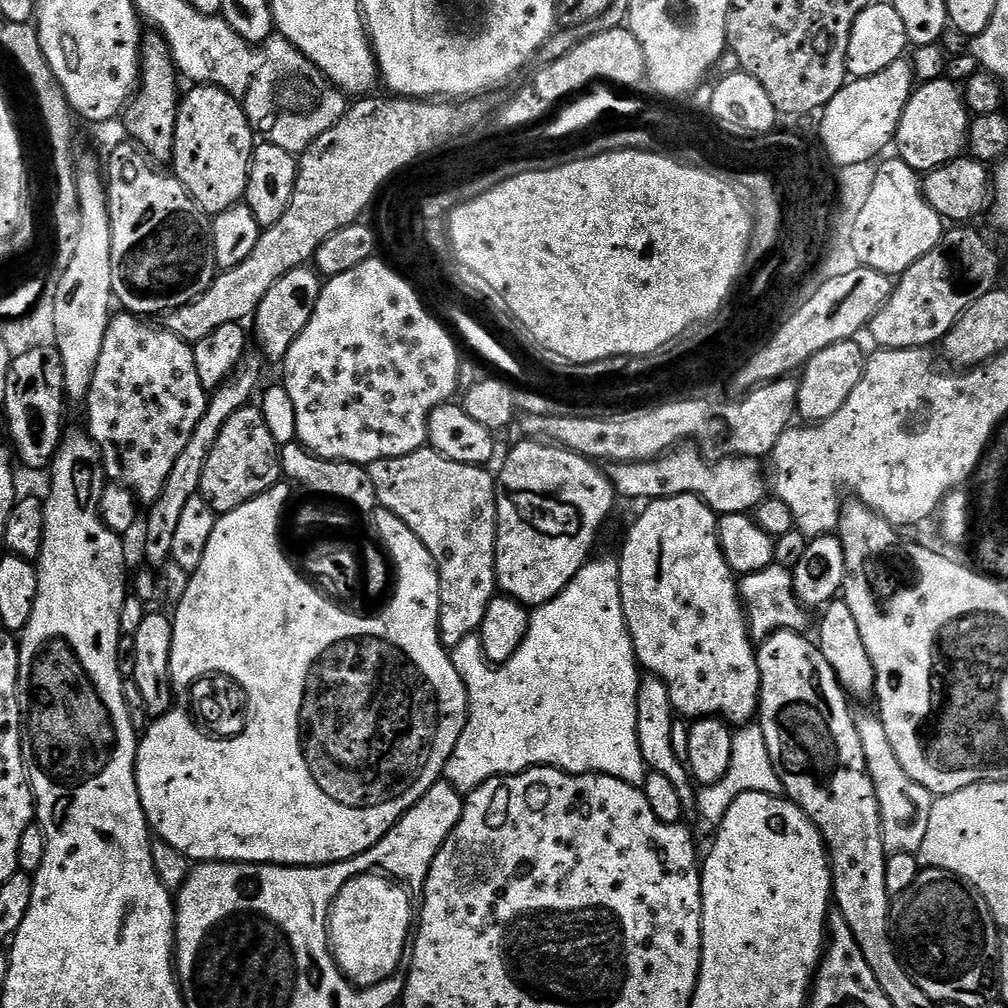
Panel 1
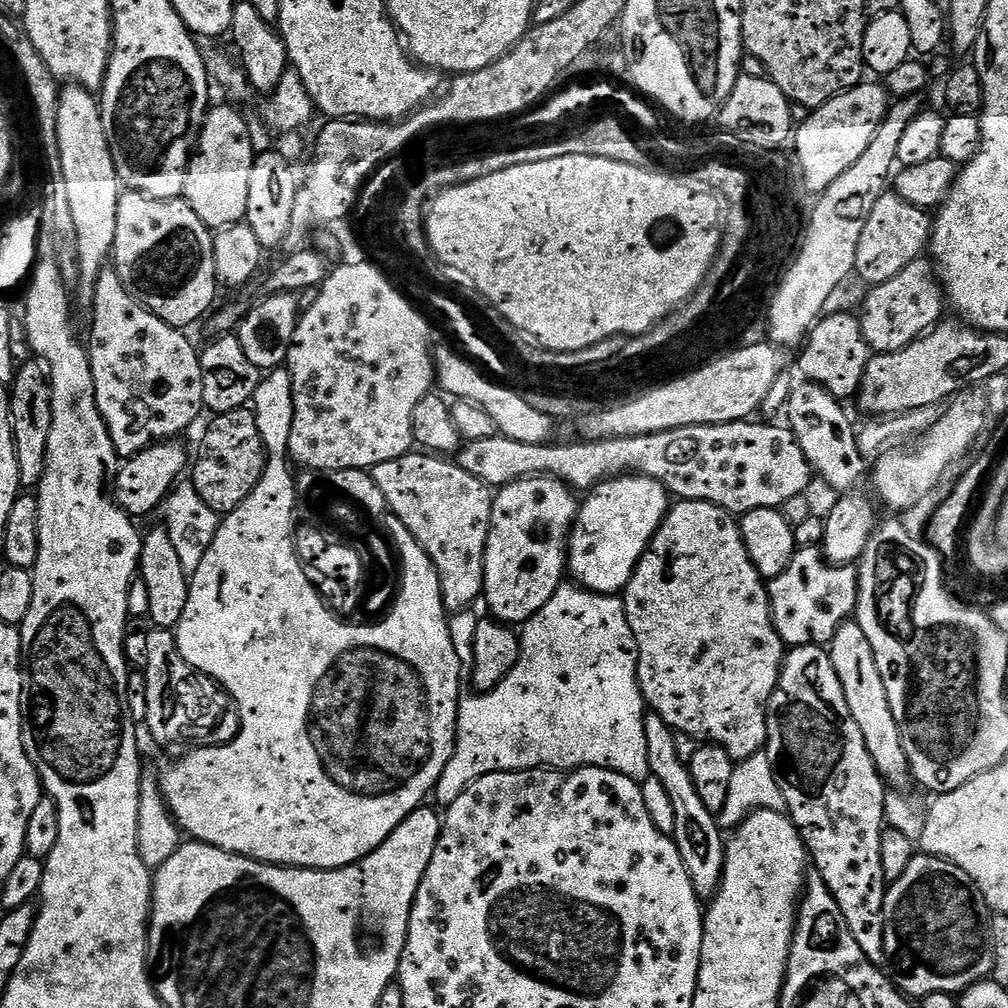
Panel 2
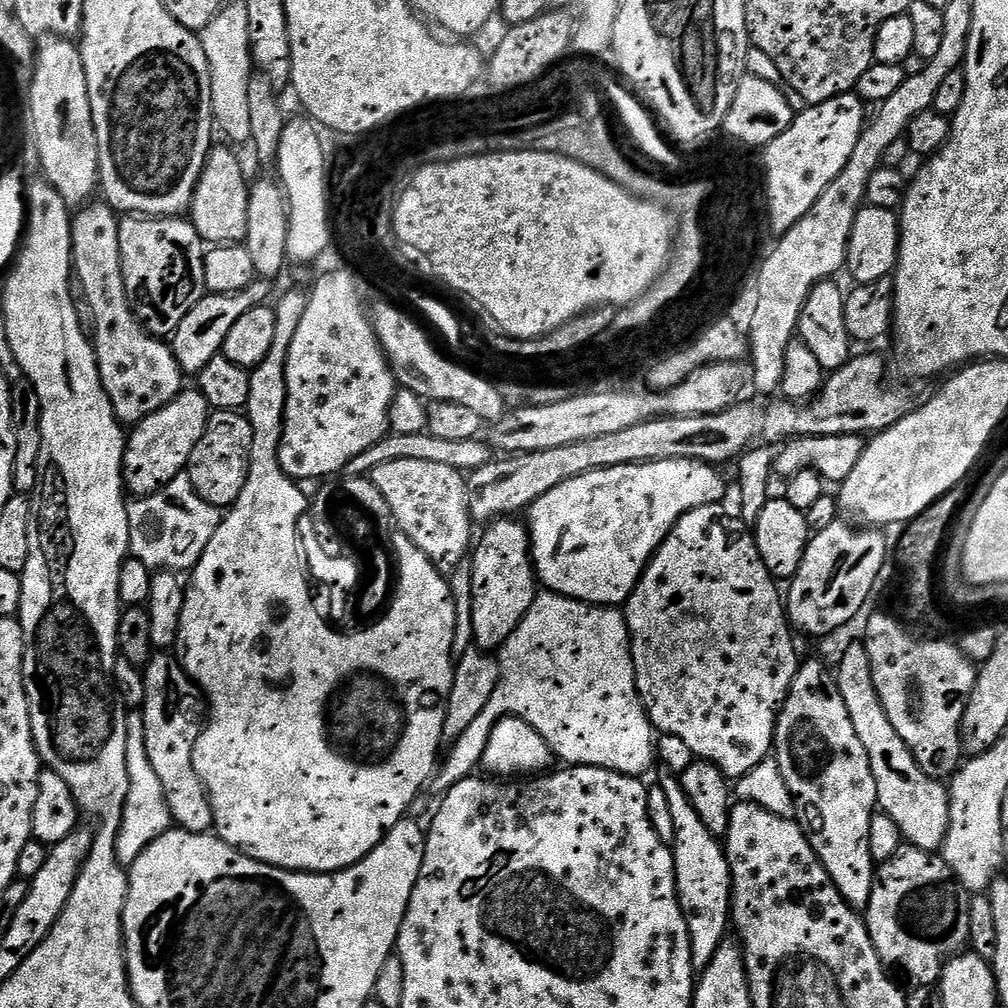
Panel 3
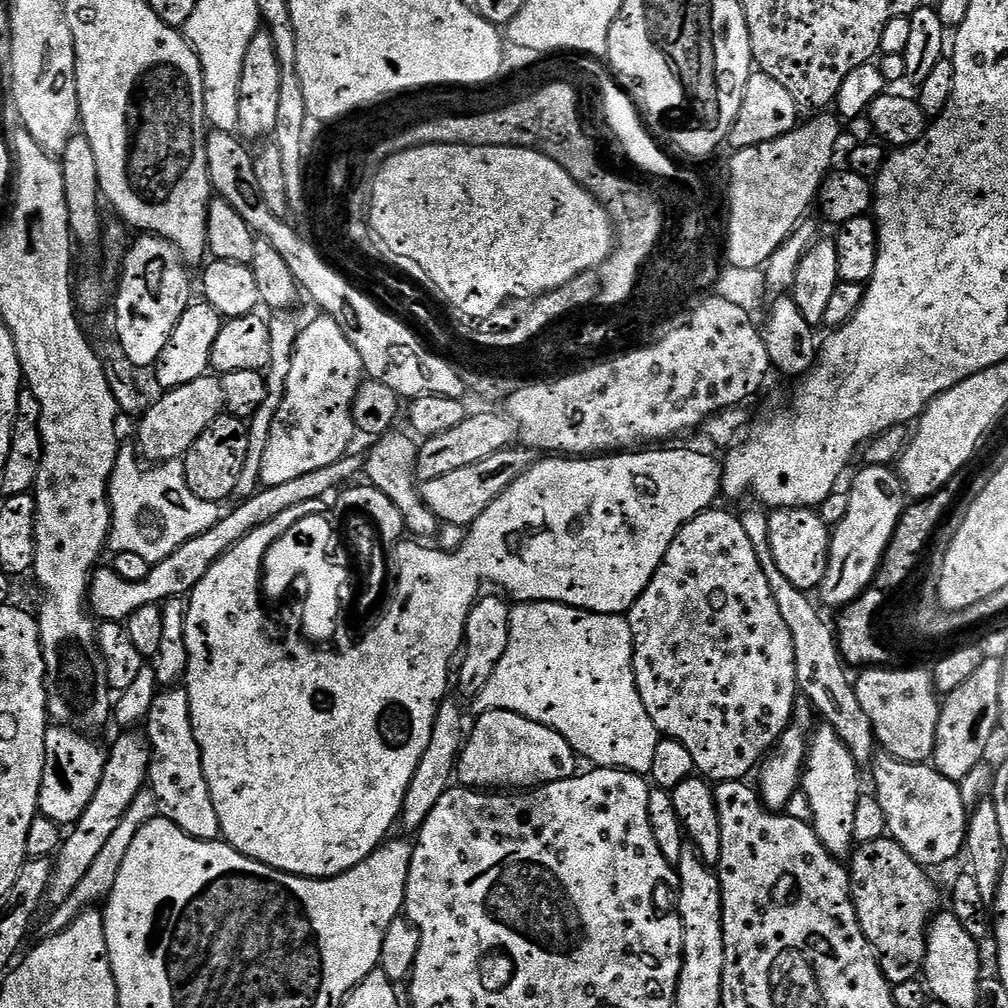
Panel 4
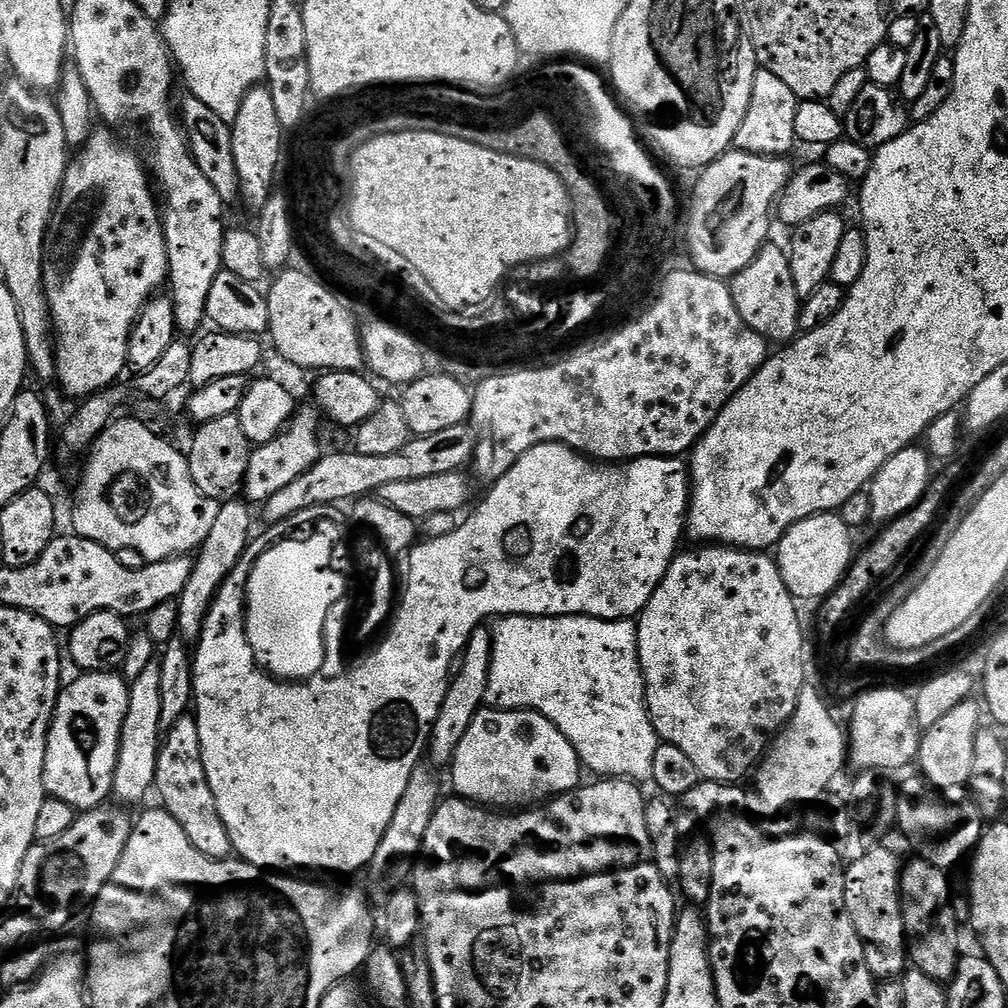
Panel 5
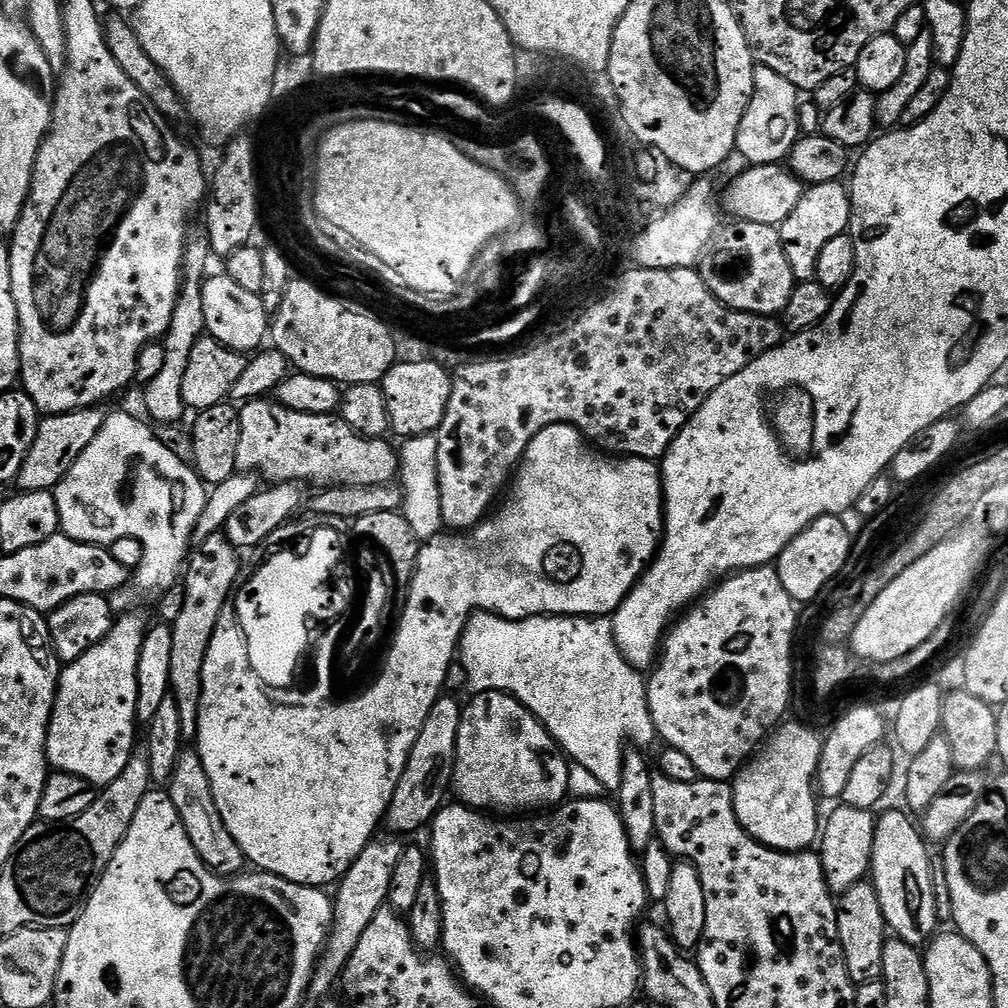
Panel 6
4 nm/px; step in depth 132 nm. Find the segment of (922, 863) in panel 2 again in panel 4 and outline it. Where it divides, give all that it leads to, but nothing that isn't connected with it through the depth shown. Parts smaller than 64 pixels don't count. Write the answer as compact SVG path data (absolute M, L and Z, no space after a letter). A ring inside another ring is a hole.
M891 838L859 845L851 853L851 860L852 905L856 907L862 934L876 951L882 974L893 986L917 979L924 966L928 925L941 907L935 882Z

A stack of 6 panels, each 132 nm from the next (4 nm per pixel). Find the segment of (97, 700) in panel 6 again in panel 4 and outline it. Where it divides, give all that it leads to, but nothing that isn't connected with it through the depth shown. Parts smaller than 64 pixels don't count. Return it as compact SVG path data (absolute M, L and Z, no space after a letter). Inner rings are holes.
M49 727L39 815L50 818L61 826L71 826L78 822L78 818L82 818L86 806L90 806L90 798L94 798L94 790L98 790L98 782L102 782L106 759L105 749L100 749L92 740L95 739L91 735L77 732L74 728Z

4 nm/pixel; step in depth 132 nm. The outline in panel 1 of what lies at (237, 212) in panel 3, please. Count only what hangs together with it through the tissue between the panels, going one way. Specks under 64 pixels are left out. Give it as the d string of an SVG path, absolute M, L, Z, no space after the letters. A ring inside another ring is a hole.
M206 84L193 89L189 96L187 93L183 97L180 113L176 116L174 174L208 213L215 214L245 199L258 136L244 113L243 104L225 88Z

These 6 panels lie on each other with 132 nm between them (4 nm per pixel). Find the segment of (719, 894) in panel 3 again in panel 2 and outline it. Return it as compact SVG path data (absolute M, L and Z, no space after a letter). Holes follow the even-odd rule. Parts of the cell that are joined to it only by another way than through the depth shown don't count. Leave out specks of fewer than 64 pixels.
M645 715L646 752L650 762L650 773L666 786L666 794L670 794L670 802L674 802L674 834L678 850L682 854L682 862L690 874L690 882L694 886L701 901L711 901L724 877L724 853L726 851L726 836L722 831L717 817L706 810L702 798L698 798L698 790L694 790L692 776L687 764L678 758L678 746L674 746L676 733L661 716Z

